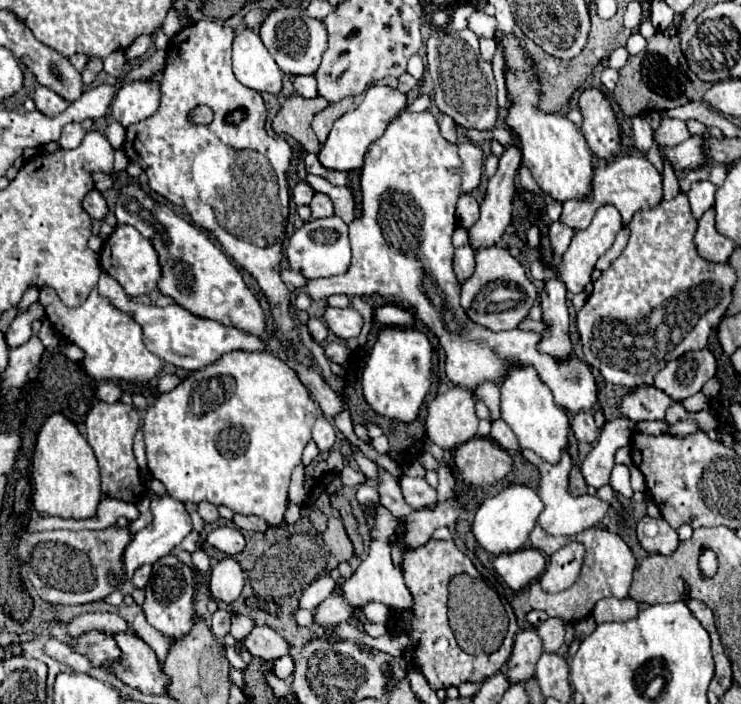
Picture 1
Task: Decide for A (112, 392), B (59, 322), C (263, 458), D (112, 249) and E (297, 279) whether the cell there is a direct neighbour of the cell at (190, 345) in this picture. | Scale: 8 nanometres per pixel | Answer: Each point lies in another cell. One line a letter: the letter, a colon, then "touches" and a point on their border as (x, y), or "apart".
A: apart
B: touches (134, 320)
C: touches (225, 354)
D: touches (121, 285)
E: apart

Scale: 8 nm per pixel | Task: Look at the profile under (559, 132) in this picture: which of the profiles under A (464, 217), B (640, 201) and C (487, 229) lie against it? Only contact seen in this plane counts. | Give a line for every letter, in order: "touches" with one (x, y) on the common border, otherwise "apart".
A: apart
B: touches (588, 193)
C: touches (521, 154)

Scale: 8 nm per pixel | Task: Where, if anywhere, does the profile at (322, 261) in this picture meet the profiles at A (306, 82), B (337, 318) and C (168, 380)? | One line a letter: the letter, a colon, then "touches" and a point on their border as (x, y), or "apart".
A: apart
B: apart
C: apart

